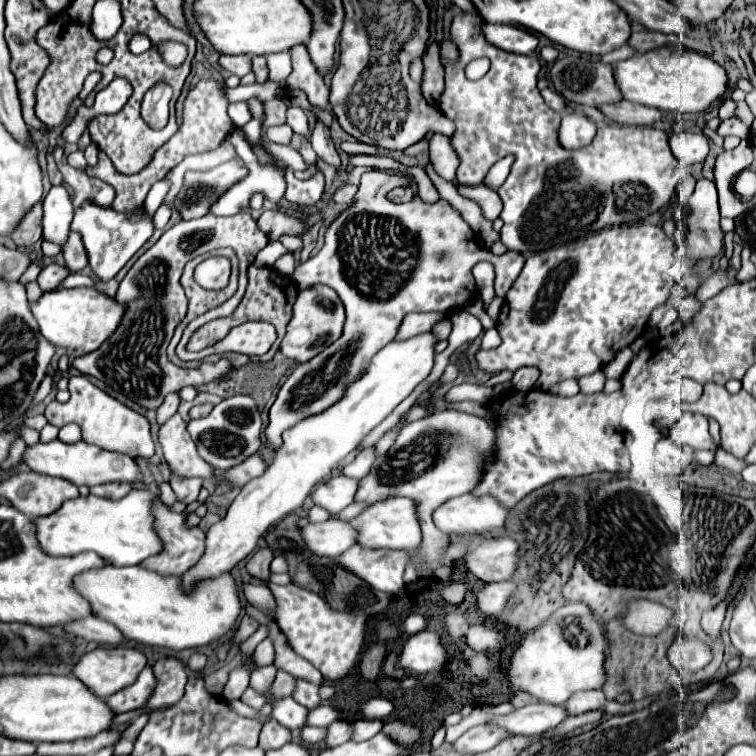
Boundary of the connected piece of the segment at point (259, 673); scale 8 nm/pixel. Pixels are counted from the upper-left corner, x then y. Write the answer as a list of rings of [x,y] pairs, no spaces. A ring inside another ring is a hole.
[[[262,666],[262,668],[256,668],[250,676],[250,686],[256,688],[258,692],[268,692],[270,684],[274,682],[274,676],[276,676],[276,666]]]

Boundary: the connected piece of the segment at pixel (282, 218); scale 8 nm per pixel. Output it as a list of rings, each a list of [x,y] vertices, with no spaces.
[[[268,210],[262,212],[262,216],[258,218],[258,226],[268,234],[270,241],[278,241],[283,235],[303,235],[307,232],[306,221],[307,219],[286,216],[278,210]]]

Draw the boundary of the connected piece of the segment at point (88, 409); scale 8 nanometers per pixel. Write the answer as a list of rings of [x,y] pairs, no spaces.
[[[70,376],[70,400],[66,404],[60,402],[50,402],[46,406],[46,418],[52,426],[66,426],[70,422],[78,424],[82,428],[82,440],[88,444],[96,444],[104,450],[114,450],[132,456],[134,460],[138,458],[152,458],[154,456],[154,442],[150,438],[150,424],[144,416],[138,412],[130,410],[122,402],[114,400],[100,388],[96,388],[86,376]]]

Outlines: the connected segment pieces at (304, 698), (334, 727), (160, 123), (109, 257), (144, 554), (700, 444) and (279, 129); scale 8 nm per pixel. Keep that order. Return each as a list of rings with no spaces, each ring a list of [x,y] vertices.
[[[298,680],[292,698],[294,698],[298,704],[306,706],[308,710],[318,708],[320,702],[322,702],[322,698],[320,698],[320,694],[318,694],[318,686],[316,686],[316,684],[310,684],[310,682],[306,682],[306,680]]]
[[[334,722],[328,726],[326,746],[338,746],[352,738],[352,722]]]
[[[156,82],[146,94],[142,102],[142,118],[152,128],[164,128],[168,122],[168,108],[170,108],[172,88],[166,82]]]
[[[86,202],[82,208],[74,212],[72,230],[80,232],[82,242],[88,252],[90,268],[96,274],[98,280],[110,280],[114,278],[122,266],[142,248],[142,244],[152,236],[154,224],[144,214],[120,214],[112,208],[100,208],[90,202]]]
[[[132,488],[122,500],[98,496],[78,496],[68,500],[58,512],[38,518],[38,542],[50,556],[74,556],[80,552],[96,552],[114,566],[134,566],[162,552],[162,540],[154,528],[152,508],[160,500],[158,492]]]
[[[701,417],[701,422],[690,422],[690,424],[686,424],[686,428],[674,428],[672,440],[678,446],[716,450],[714,438],[712,438],[712,434],[708,430],[708,420],[704,417]]]
[[[282,124],[282,126],[272,126],[268,128],[268,140],[272,142],[278,142],[278,144],[288,144],[290,138],[292,138],[292,128],[288,124]]]

